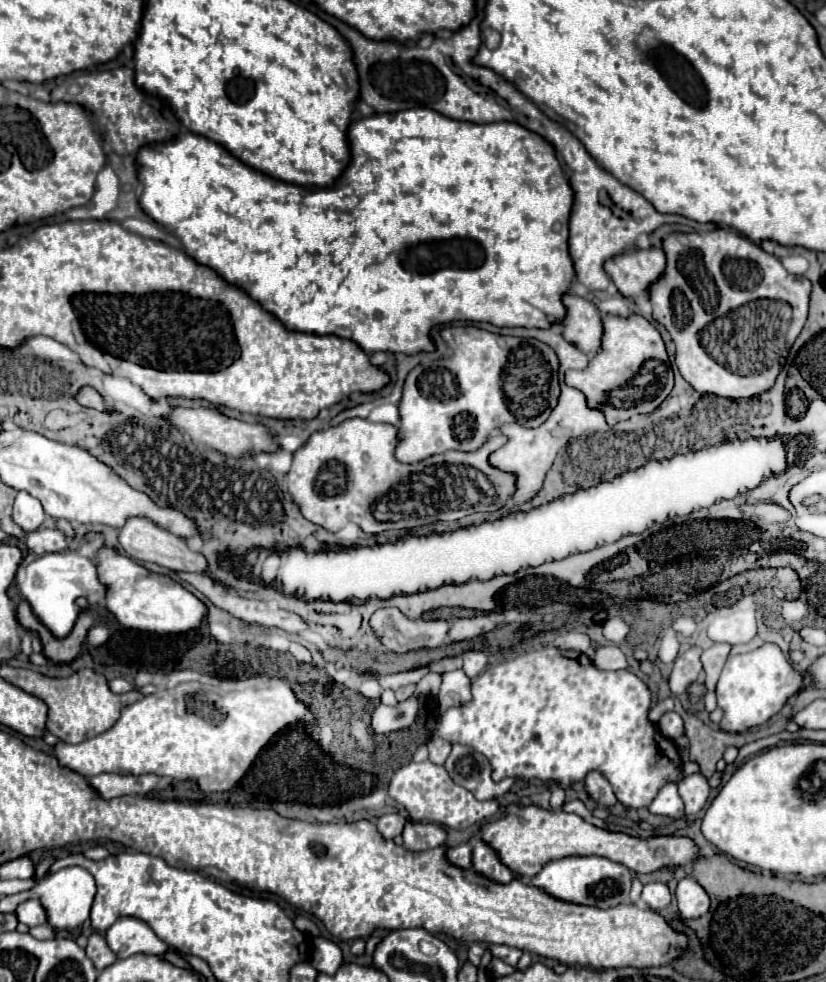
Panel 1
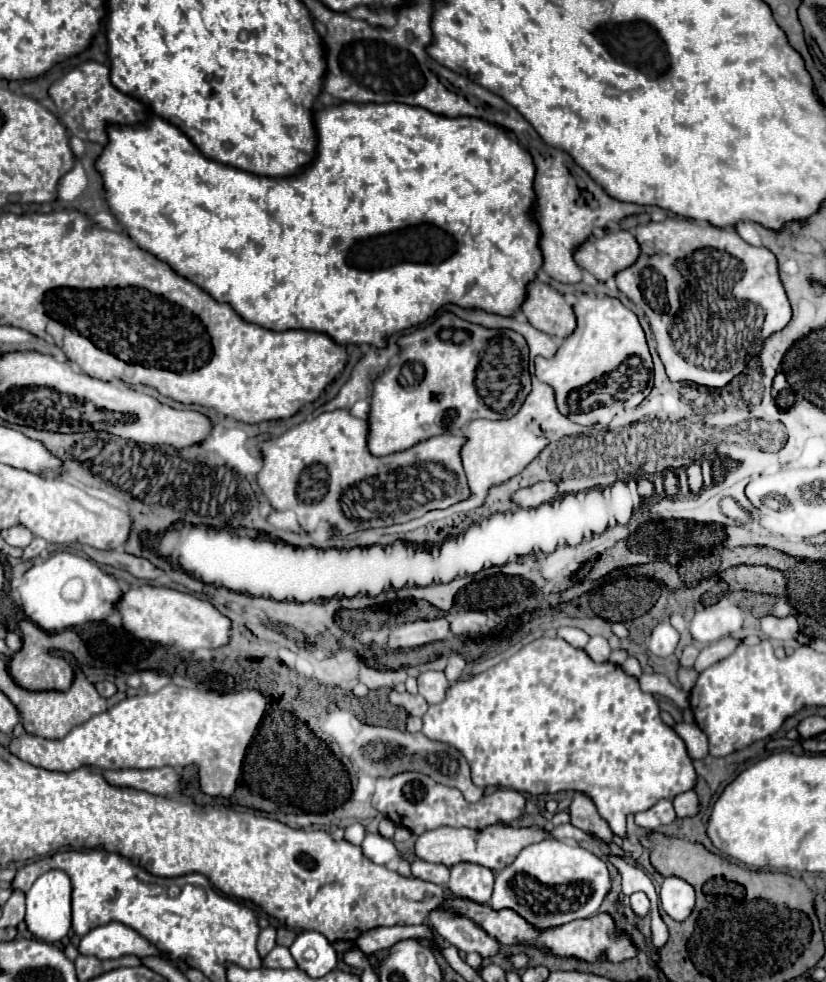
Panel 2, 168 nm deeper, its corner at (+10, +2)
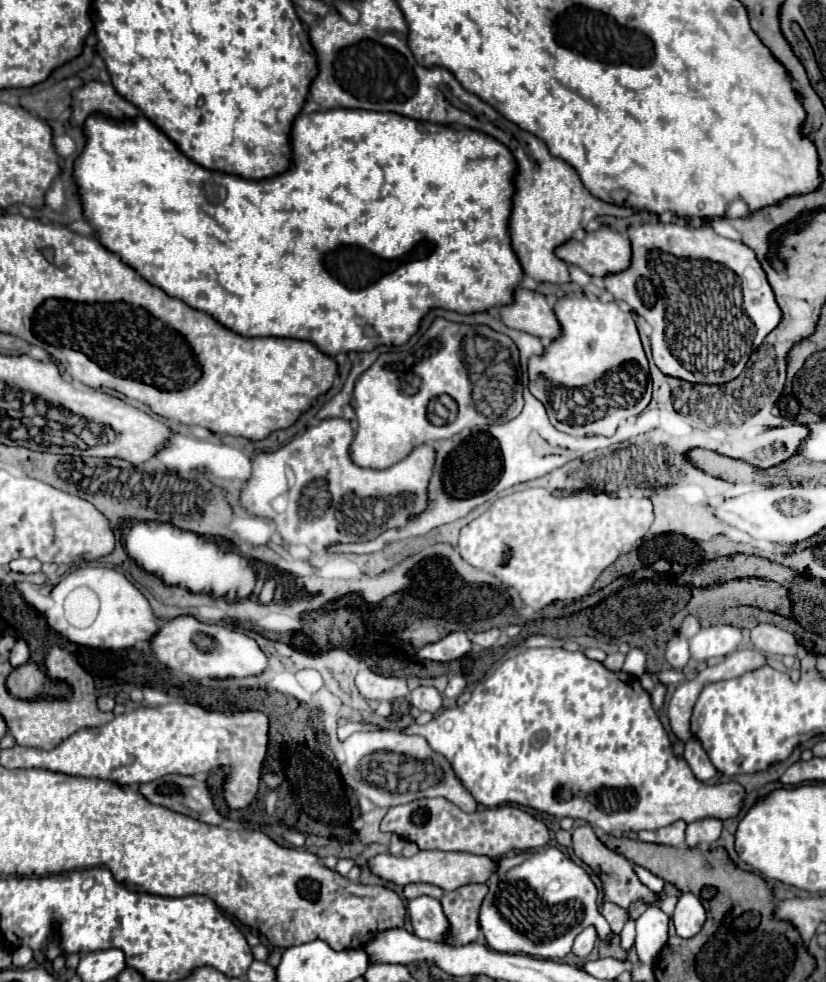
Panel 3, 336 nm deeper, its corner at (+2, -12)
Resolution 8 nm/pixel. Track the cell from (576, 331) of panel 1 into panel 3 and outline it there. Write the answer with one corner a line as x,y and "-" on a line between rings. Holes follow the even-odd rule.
516,287
514,301
510,305
498,307
498,311
500,321
512,329
530,333
540,339
556,339
560,335
558,319
540,291

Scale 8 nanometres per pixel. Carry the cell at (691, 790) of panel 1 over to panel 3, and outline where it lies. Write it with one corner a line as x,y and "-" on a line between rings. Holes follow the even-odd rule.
718,819
694,821
686,829
686,843
688,843
688,847
710,845
720,837
720,833
722,833
722,821
718,821

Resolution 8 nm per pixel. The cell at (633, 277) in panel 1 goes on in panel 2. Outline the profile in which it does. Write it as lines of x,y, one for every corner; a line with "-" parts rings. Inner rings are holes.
614,229
602,239
590,237
574,255
576,263
590,271
600,283
616,277
638,259
640,245
630,231

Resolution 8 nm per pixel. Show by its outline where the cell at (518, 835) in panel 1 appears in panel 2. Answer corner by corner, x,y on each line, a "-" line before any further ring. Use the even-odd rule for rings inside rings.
492,825
490,829
472,830
468,828
453,829
453,827
438,827
432,831
428,831
416,841
416,855
424,861
430,863
444,863
448,867
460,863
460,861
470,861
470,863
478,863
484,865
492,871
504,869
506,865
514,863
514,857
518,857
518,853
532,843
550,839
550,831
544,827
512,827
512,825

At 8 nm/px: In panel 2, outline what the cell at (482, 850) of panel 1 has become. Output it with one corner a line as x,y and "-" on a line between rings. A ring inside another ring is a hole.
458,863
452,867
448,889
456,897
468,897
478,903
488,903
494,887
494,871
474,863

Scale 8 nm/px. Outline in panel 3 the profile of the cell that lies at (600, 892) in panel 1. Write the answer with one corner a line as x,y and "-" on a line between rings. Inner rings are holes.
542,847
530,853
526,861
506,873
488,879
488,895
482,901
478,923
490,949
498,953
526,953
538,959
562,959
570,953
574,937
588,925
594,925
600,941
612,929
598,913
598,889
588,873
562,855
556,847

